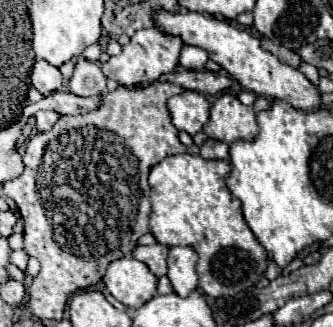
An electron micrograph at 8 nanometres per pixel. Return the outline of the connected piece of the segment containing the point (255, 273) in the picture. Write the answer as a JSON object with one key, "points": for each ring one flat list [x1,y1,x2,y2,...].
{"points":[[170,155,156,163,150,169,150,203,152,203,152,215,150,215,150,229,154,237,164,243,166,247,174,245,190,245,200,255,200,261,196,265,196,271,200,275,200,289,208,297,232,297,252,285,256,285,268,267,268,253,260,245,260,241,254,237,254,233,248,229,242,211,240,201,232,197,232,193,226,187,226,177,230,173,230,161,220,159,204,159,202,155]]}

